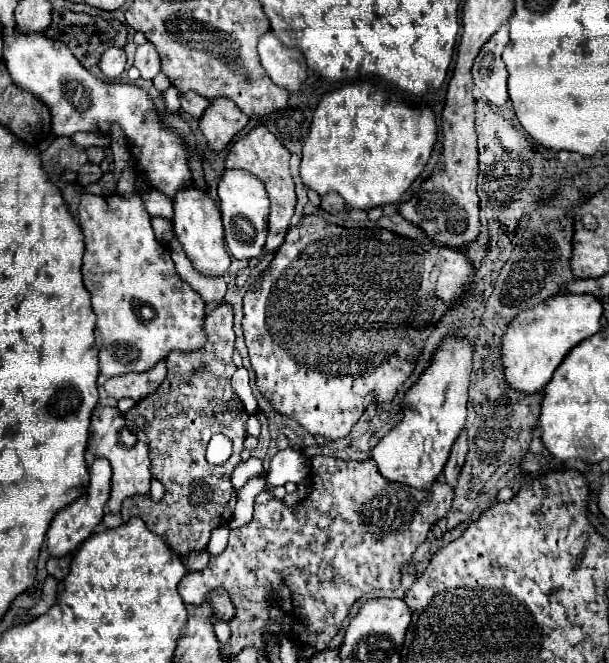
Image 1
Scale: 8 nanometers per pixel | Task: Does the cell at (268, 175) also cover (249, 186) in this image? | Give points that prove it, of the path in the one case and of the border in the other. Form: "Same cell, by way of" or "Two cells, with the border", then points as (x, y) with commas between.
Two cells, with the border (226, 169), (245, 170), (253, 174), (266, 187), (270, 209), (264, 252)

